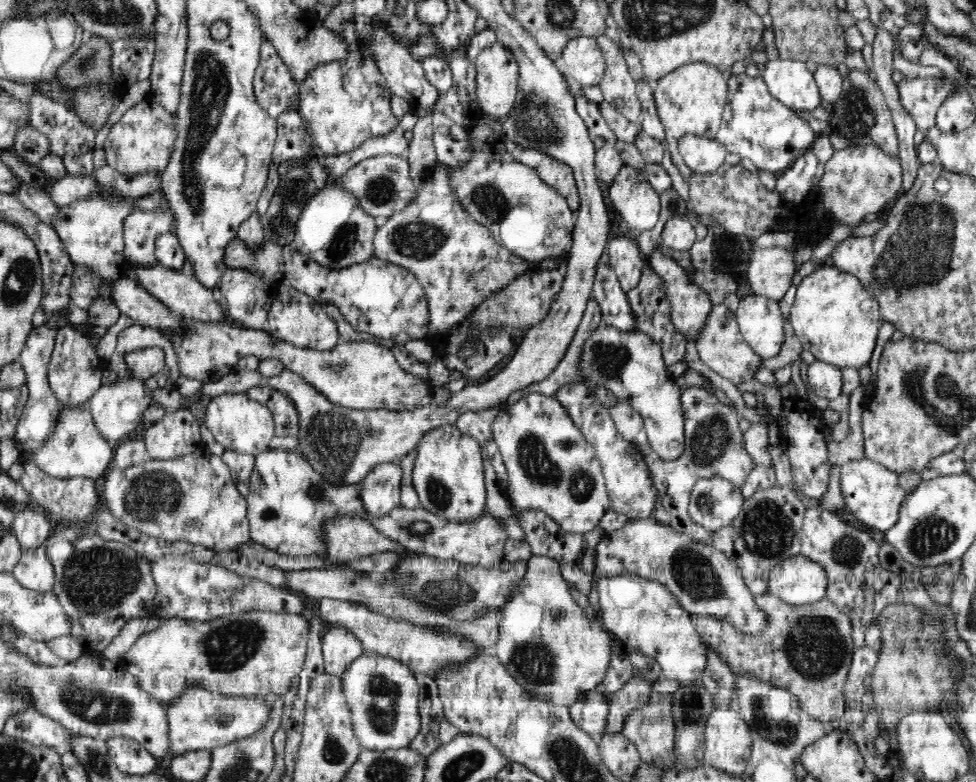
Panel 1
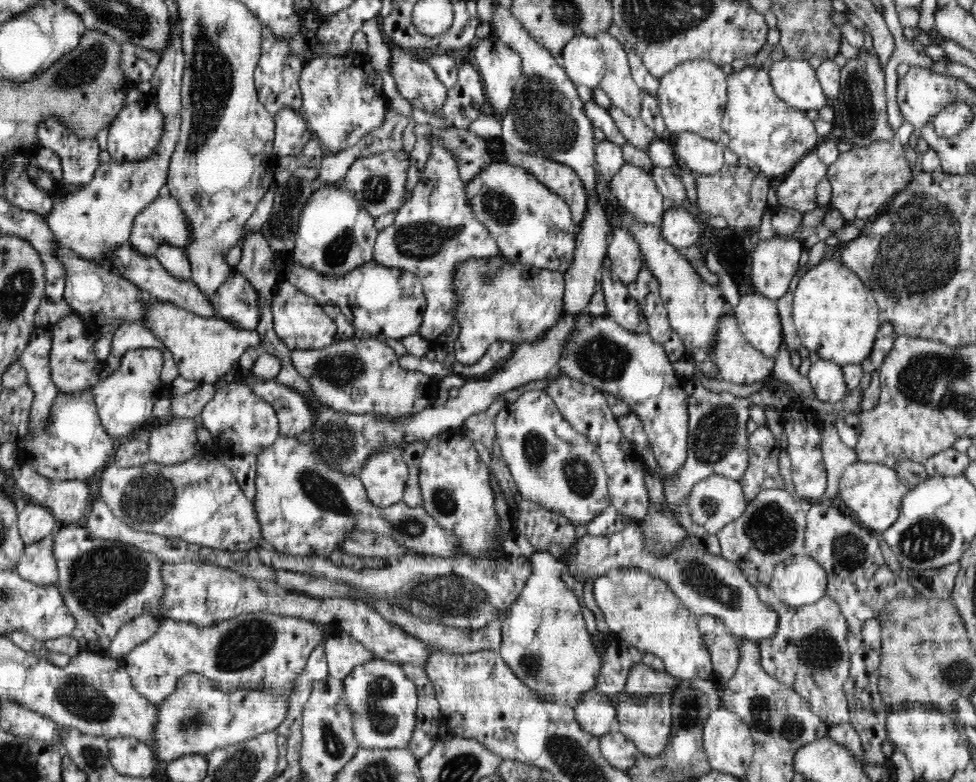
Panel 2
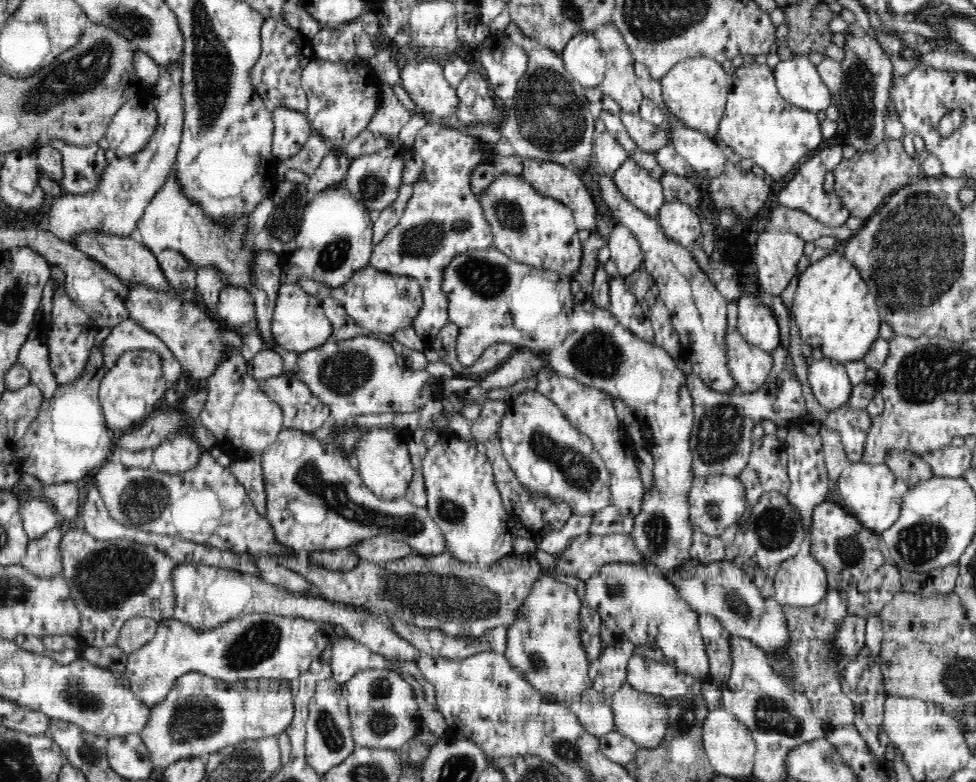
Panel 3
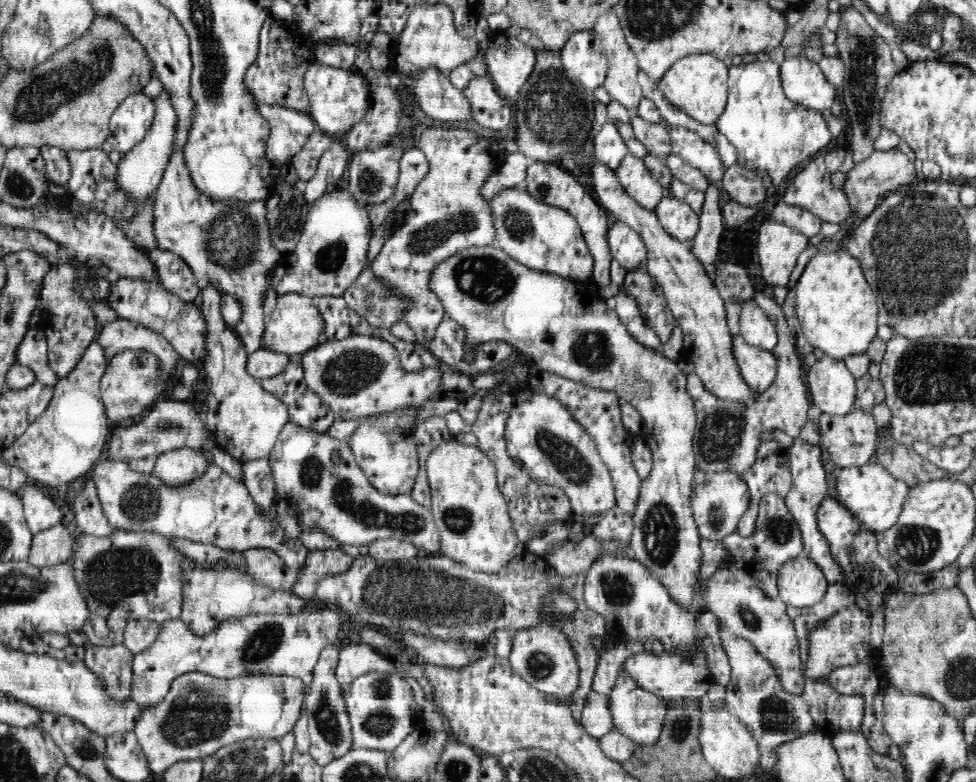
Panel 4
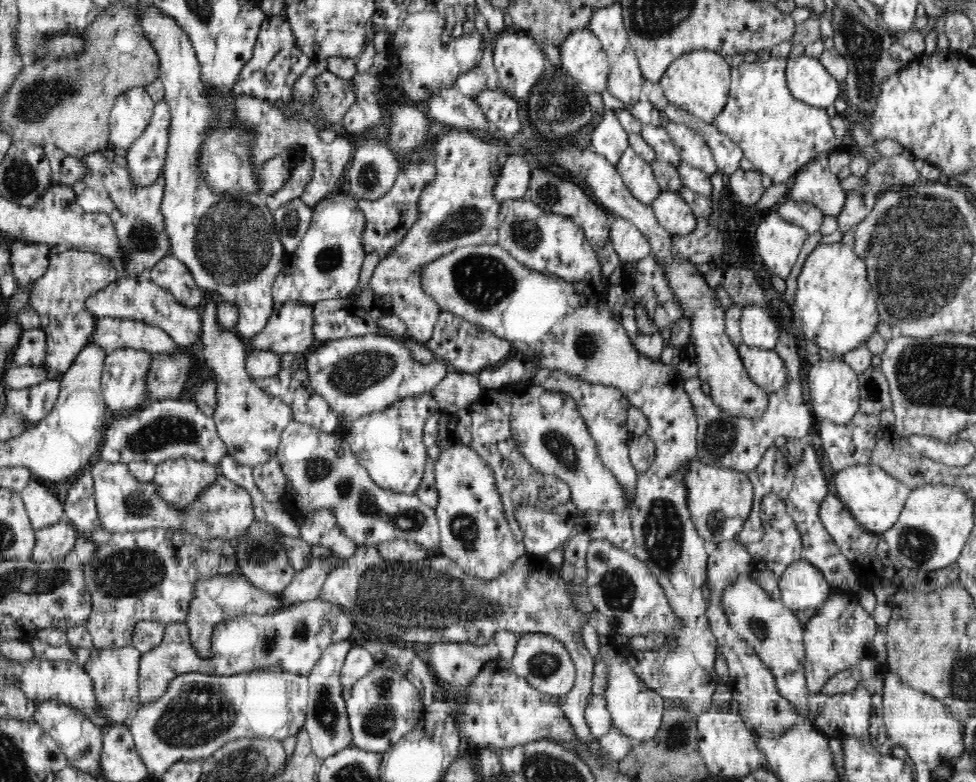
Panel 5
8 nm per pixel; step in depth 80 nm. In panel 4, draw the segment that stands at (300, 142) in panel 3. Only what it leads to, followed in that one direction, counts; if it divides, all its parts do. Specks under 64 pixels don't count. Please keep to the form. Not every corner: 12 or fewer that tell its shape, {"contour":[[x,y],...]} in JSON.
{"contour":[[256,104],[268,121],[266,155],[286,163],[316,128],[308,114]]}

